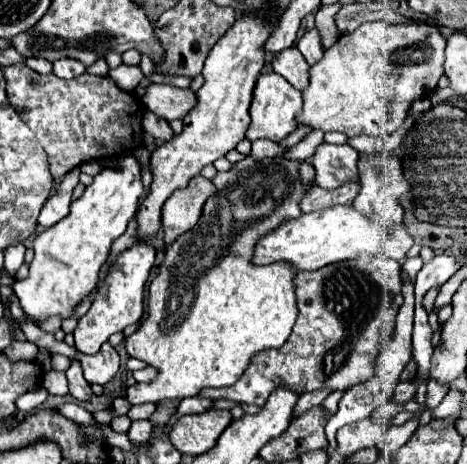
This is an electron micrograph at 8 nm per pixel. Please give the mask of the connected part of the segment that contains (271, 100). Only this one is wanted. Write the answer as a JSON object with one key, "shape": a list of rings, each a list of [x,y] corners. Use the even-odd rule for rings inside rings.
{"shape":[[[263,73],[257,79],[255,91],[253,91],[253,101],[249,107],[249,115],[251,115],[251,125],[245,133],[245,137],[249,141],[257,141],[257,139],[271,139],[271,141],[281,141],[285,139],[289,133],[293,133],[297,129],[295,125],[295,115],[303,109],[303,95],[299,89],[295,89],[287,79],[283,79],[277,73]]]}

